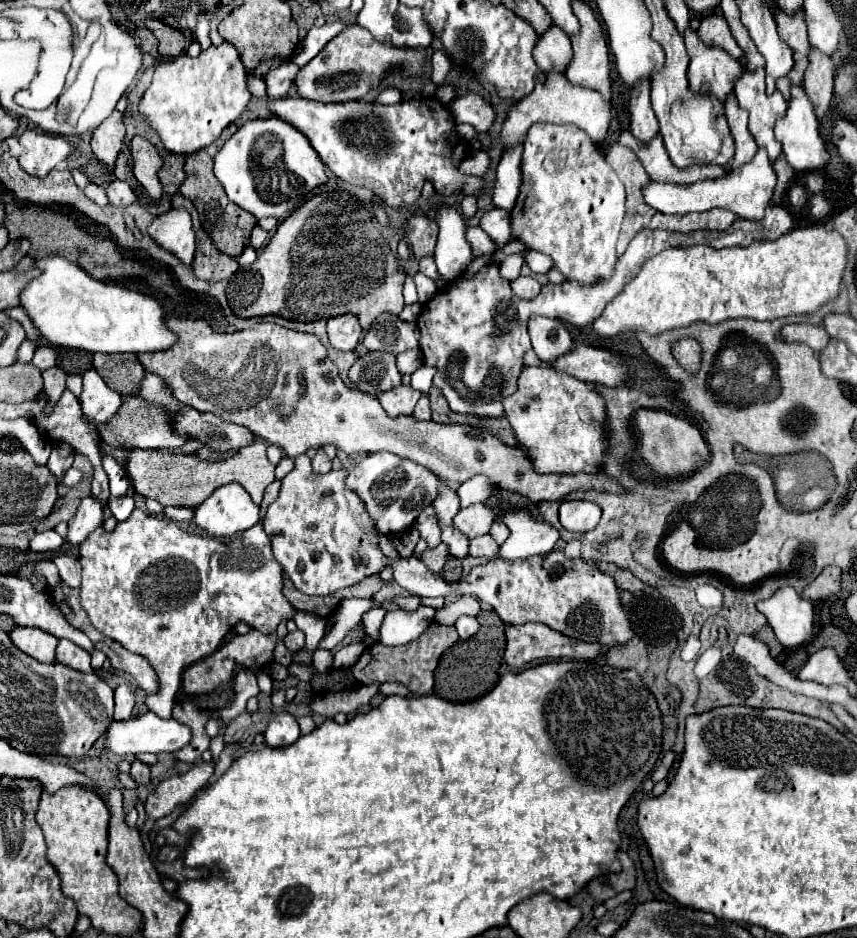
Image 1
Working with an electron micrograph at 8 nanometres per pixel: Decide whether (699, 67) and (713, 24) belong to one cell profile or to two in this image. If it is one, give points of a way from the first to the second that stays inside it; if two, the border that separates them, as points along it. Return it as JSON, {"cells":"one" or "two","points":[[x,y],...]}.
{"cells":"two","points":[[696,27],[698,37],[704,45],[719,47],[721,50],[728,52],[732,59],[742,60]]}

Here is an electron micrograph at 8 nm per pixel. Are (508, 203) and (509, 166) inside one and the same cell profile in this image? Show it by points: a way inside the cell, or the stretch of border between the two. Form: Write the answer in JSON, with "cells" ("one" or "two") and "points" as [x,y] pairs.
{"cells":"one","points":[[509,185]]}

